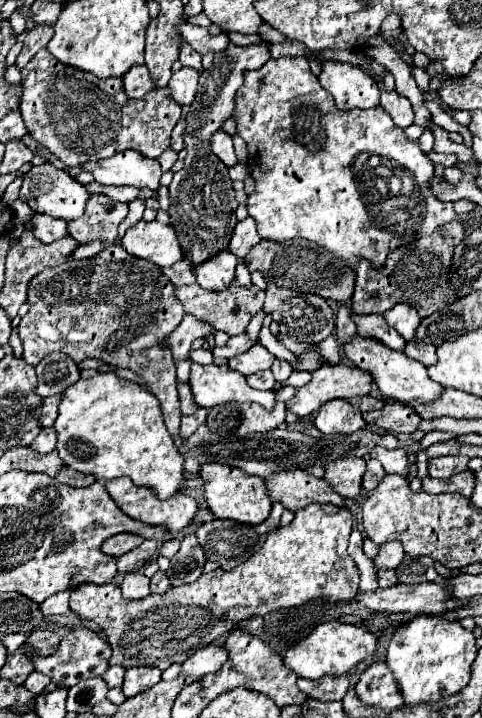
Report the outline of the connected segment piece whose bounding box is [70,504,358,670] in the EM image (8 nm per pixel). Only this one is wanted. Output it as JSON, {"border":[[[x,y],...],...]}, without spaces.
{"border":[[[308,504],[306,508],[294,514],[294,520],[288,526],[280,526],[278,530],[270,532],[264,548],[248,558],[242,566],[226,572],[222,568],[202,574],[196,582],[184,584],[178,588],[170,588],[166,594],[148,594],[142,600],[126,600],[120,594],[120,588],[114,584],[84,584],[76,586],[70,596],[70,608],[80,614],[82,618],[94,620],[108,636],[112,646],[110,664],[118,664],[124,668],[132,666],[156,666],[166,670],[174,662],[184,662],[196,650],[222,642],[230,630],[250,616],[264,616],[272,610],[300,606],[308,600],[324,598],[330,602],[352,600],[358,594],[358,568],[354,566],[352,558],[346,552],[348,536],[352,530],[352,516],[350,510],[338,508],[334,504]]]}

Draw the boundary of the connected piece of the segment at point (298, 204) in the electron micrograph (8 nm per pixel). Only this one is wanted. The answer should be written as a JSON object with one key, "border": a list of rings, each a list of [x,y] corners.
{"border":[[[282,56],[282,58],[276,58],[276,60],[270,58],[262,68],[246,70],[244,72],[244,84],[236,92],[234,118],[238,122],[238,134],[244,138],[246,146],[248,146],[250,174],[254,170],[252,178],[256,182],[256,190],[248,196],[246,208],[248,208],[248,214],[256,220],[258,236],[264,238],[264,240],[280,242],[280,240],[286,240],[286,236],[296,236],[296,238],[304,238],[304,240],[316,242],[318,246],[326,248],[328,252],[340,256],[346,266],[356,268],[360,264],[360,260],[368,260],[372,264],[372,268],[382,268],[386,258],[388,258],[388,254],[392,250],[396,250],[400,246],[406,246],[406,244],[412,244],[420,236],[432,236],[434,230],[438,230],[444,224],[448,224],[448,222],[458,218],[458,214],[452,210],[450,202],[440,202],[432,194],[430,180],[434,178],[434,164],[420,150],[418,142],[408,140],[404,130],[398,128],[392,122],[392,118],[388,116],[388,112],[382,106],[368,108],[368,110],[336,110],[336,104],[332,102],[332,96],[320,86],[318,78],[310,72],[310,62],[308,62],[306,56]]]}

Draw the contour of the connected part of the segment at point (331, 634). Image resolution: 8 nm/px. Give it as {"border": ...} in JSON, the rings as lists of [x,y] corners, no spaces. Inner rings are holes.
{"border":[[[332,620],[332,622],[316,626],[306,640],[302,640],[298,646],[290,648],[284,656],[284,664],[302,678],[318,680],[322,676],[346,674],[358,662],[366,660],[368,656],[374,656],[376,650],[378,650],[378,638],[370,630]]]}

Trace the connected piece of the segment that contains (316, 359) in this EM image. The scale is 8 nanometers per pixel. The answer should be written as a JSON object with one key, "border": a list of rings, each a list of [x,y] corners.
{"border":[[[310,350],[310,352],[306,352],[306,354],[300,354],[298,356],[300,358],[300,364],[294,364],[292,368],[294,370],[316,370],[318,366],[320,366],[320,362],[322,362],[322,356],[316,352],[316,350]]]}

